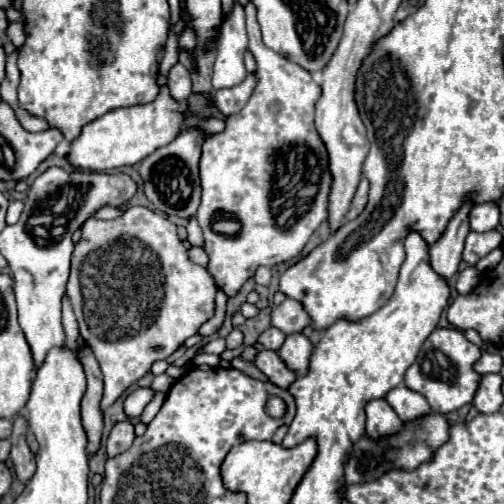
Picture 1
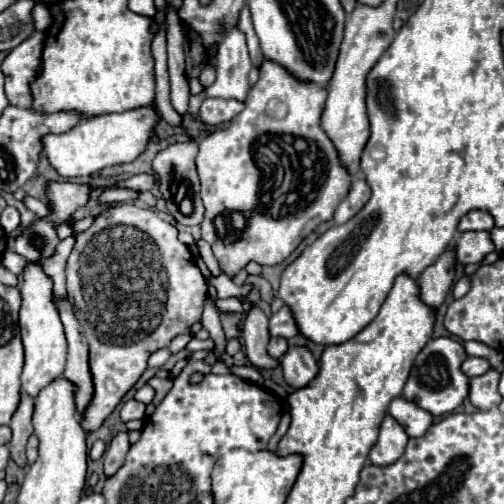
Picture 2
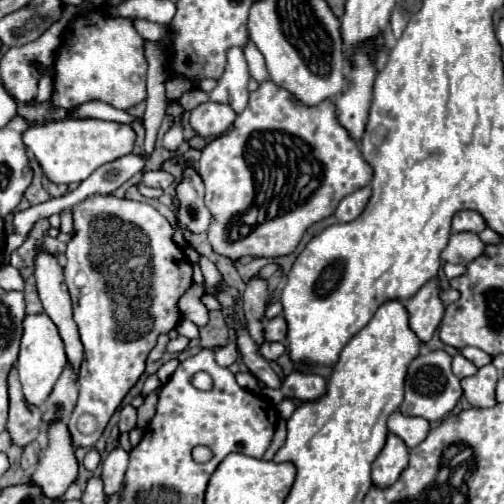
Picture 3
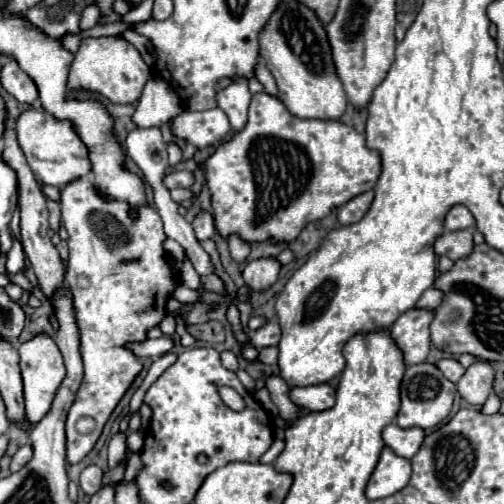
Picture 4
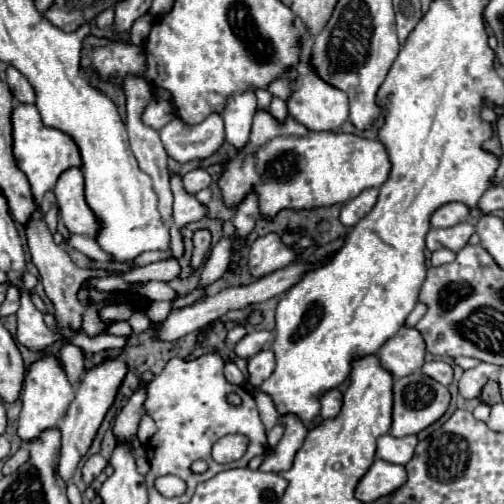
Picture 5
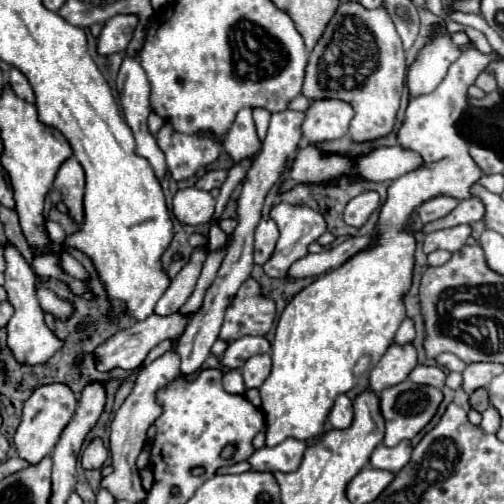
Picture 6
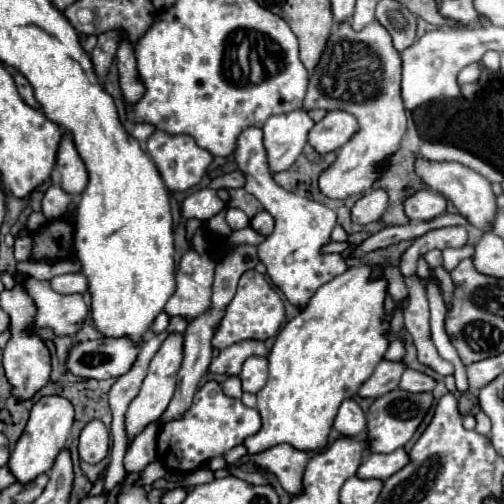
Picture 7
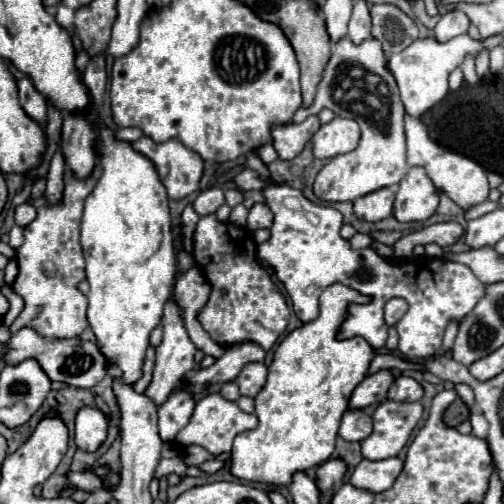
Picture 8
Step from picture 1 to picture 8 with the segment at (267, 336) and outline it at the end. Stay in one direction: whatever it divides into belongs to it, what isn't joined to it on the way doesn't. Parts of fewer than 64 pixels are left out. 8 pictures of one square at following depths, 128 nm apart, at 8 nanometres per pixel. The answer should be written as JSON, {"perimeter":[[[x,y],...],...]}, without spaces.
{"perimeter":[[[250,362],[250,364],[246,364],[242,368],[242,372],[240,372],[240,376],[236,378],[240,394],[254,398],[264,388],[266,376],[268,376],[268,368],[262,362]]]}

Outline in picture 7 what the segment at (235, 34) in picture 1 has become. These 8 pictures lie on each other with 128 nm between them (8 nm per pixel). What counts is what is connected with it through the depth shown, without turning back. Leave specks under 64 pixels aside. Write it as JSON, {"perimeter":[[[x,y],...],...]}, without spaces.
{"perimeter":[[[246,128],[240,134],[234,158],[238,162],[240,172],[246,176],[244,190],[250,192],[252,196],[256,196],[262,202],[262,206],[276,220],[274,232],[262,244],[258,244],[258,258],[266,264],[268,276],[284,292],[284,296],[298,310],[304,310],[308,300],[314,296],[314,292],[322,284],[326,284],[328,280],[332,280],[338,274],[344,274],[348,270],[346,256],[322,252],[322,246],[326,246],[330,242],[332,228],[336,226],[336,212],[332,212],[330,208],[326,208],[320,202],[314,202],[314,200],[302,198],[294,192],[288,192],[274,182],[272,172],[268,168],[268,156],[266,156],[260,128]]]}

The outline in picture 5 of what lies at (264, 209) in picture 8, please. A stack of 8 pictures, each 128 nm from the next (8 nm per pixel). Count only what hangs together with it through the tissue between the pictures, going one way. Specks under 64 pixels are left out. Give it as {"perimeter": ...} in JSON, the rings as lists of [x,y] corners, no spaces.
{"perimeter":[[[266,234],[266,236],[258,236],[252,244],[250,244],[250,254],[248,254],[248,266],[250,266],[250,274],[254,278],[262,278],[266,274],[272,274],[278,268],[288,266],[292,260],[296,260],[298,254],[302,254],[304,250],[288,250],[278,234]]]}

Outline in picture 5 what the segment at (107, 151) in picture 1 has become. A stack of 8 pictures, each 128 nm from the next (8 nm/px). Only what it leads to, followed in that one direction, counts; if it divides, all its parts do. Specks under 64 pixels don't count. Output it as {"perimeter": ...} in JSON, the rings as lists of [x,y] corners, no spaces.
{"perimeter":[[[18,104],[12,110],[10,120],[12,120],[12,152],[14,152],[16,166],[26,174],[32,190],[32,200],[36,206],[40,206],[42,196],[54,188],[60,174],[72,166],[82,164],[78,146],[72,142],[68,134],[44,126],[34,104]]]}

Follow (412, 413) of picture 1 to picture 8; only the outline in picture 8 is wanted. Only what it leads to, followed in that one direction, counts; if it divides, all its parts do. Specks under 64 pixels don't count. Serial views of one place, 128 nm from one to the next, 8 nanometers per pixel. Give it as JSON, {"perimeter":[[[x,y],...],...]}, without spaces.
{"perimeter":[[[388,458],[388,460],[378,460],[378,462],[362,460],[356,466],[356,470],[350,478],[350,484],[360,490],[368,490],[372,494],[378,494],[378,492],[392,488],[400,470],[402,470],[400,458]]]}

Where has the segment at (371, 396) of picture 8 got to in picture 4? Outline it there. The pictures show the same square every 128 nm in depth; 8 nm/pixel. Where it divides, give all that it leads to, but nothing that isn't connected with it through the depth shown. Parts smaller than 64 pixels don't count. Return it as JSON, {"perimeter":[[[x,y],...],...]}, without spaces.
{"perimeter":[[[408,310],[390,328],[390,338],[400,348],[404,364],[422,364],[430,350],[428,326],[432,322],[432,310]]]}

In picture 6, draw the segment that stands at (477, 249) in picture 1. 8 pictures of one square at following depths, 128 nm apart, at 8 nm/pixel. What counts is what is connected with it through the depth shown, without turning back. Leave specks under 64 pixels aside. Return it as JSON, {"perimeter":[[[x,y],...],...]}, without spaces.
{"perimeter":[[[454,226],[454,228],[446,228],[446,230],[438,230],[438,232],[430,232],[426,238],[424,238],[424,254],[430,254],[432,250],[448,250],[448,252],[456,252],[460,250],[468,236],[470,236],[470,226]]]}

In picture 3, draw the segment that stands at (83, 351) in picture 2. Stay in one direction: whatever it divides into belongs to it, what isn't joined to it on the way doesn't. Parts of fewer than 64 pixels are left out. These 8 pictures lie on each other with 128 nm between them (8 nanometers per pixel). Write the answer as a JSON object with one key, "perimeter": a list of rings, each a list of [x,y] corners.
{"perimeter":[[[38,250],[36,256],[34,256],[34,278],[36,278],[36,288],[38,288],[38,296],[42,300],[42,306],[44,306],[44,314],[50,316],[50,320],[56,324],[58,332],[60,332],[60,338],[66,346],[66,356],[70,360],[70,364],[74,366],[74,370],[80,368],[80,362],[82,362],[82,342],[80,342],[80,336],[78,336],[78,326],[72,318],[72,302],[70,302],[70,296],[68,296],[68,288],[64,284],[64,272],[62,272],[62,266],[58,262],[58,258],[54,254],[50,254],[48,250]]]}

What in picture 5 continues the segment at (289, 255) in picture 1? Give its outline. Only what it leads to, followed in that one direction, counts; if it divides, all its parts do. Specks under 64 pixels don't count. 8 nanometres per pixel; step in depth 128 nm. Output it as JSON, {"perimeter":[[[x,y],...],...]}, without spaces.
{"perimeter":[[[260,110],[254,116],[254,126],[250,134],[250,142],[244,150],[240,150],[232,160],[224,164],[224,174],[220,178],[220,190],[224,202],[228,206],[240,204],[240,200],[248,192],[258,192],[260,196],[260,212],[264,216],[274,216],[282,208],[316,208],[316,206],[332,206],[338,202],[348,202],[356,198],[366,188],[380,188],[390,176],[392,164],[388,152],[380,140],[366,140],[354,134],[336,134],[336,132],[312,132],[298,124],[294,118],[286,122],[274,120],[268,112]]]}

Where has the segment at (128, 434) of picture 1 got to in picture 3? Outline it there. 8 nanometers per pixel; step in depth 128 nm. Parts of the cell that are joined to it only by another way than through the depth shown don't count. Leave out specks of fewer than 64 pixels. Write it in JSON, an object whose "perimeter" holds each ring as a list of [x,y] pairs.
{"perimeter":[[[116,446],[110,456],[102,462],[102,480],[104,480],[104,494],[106,494],[106,502],[120,490],[122,482],[124,482],[124,474],[128,468],[128,454]]]}

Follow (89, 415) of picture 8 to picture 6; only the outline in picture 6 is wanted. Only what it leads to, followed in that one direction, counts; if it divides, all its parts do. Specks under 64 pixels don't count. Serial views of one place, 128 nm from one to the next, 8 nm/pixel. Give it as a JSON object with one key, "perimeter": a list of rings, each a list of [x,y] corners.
{"perimeter":[[[100,438],[90,440],[90,444],[86,446],[86,450],[82,452],[82,458],[80,458],[80,462],[86,470],[102,468],[106,460],[108,460],[108,448],[104,446],[104,442]]]}

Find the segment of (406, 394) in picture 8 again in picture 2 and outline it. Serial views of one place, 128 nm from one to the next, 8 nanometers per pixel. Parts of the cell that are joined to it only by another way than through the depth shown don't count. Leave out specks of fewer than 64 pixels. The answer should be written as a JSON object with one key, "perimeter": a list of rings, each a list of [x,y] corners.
{"perimeter":[[[466,358],[466,360],[462,362],[460,370],[462,370],[468,378],[472,378],[472,376],[482,376],[484,372],[488,372],[488,370],[490,370],[490,364],[488,364],[484,358]]]}

